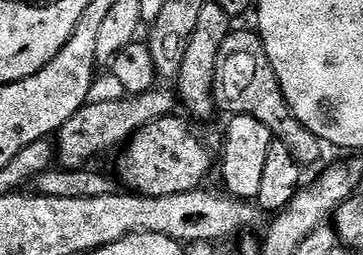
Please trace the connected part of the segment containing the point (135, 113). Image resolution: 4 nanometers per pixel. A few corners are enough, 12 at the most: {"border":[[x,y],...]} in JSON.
{"border":[[171,88],[89,100],[55,138],[59,168],[82,169],[173,116]]}

